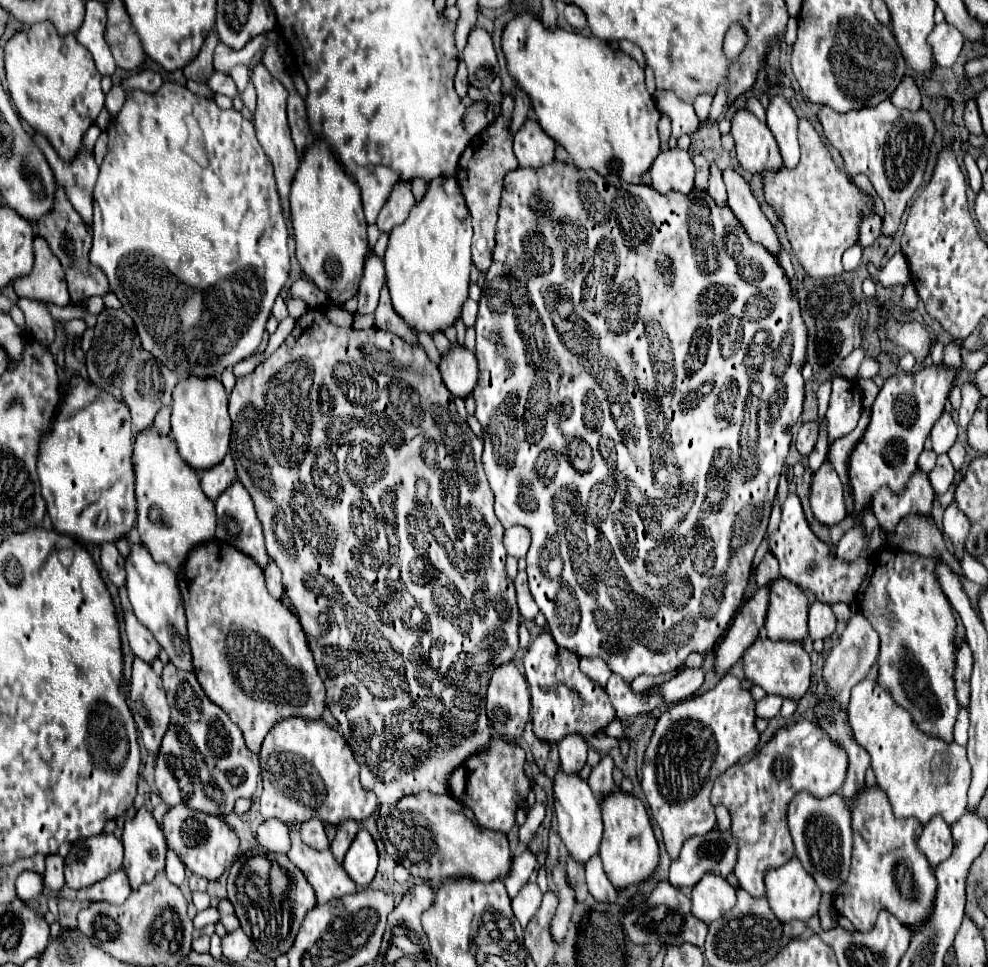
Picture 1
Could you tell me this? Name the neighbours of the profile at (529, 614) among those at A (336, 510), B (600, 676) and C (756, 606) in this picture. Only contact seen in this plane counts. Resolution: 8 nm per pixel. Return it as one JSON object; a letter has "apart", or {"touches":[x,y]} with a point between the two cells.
{"A":{"touches":[516,601]},"B":"apart","C":"apart"}

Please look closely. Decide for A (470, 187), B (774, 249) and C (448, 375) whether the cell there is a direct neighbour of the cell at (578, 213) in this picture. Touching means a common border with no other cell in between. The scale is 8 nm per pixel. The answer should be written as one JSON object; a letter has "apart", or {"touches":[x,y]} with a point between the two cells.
{"A":{"touches":[497,217]},"B":{"touches":[748,236]},"C":{"touches":[478,373]}}

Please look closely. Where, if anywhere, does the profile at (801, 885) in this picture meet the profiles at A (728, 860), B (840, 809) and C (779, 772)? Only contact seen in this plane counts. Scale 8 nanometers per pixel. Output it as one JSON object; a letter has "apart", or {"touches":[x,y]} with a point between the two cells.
{"A":"apart","B":{"touches":[809,873]},"C":{"touches":[770,869]}}

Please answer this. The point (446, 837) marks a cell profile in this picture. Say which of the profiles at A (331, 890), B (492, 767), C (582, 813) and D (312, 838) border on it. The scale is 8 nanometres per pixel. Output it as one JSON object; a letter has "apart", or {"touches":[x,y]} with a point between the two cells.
{"A":"apart","B":{"touches":[479,824]},"C":"apart","D":"apart"}

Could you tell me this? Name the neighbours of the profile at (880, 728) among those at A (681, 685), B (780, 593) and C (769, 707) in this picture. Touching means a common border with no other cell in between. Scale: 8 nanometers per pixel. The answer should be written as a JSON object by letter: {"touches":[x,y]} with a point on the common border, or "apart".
{"A":"apart","B":"apart","C":"apart"}

